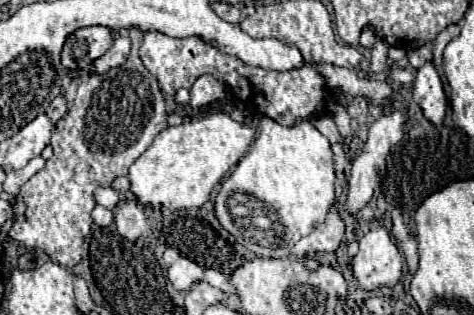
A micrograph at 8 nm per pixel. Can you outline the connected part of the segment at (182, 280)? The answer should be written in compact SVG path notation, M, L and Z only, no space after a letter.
M182 257L168 269L168 279L176 291L188 291L192 287L192 281L196 283L202 279L202 273L204 269L198 263L190 261L188 257Z

